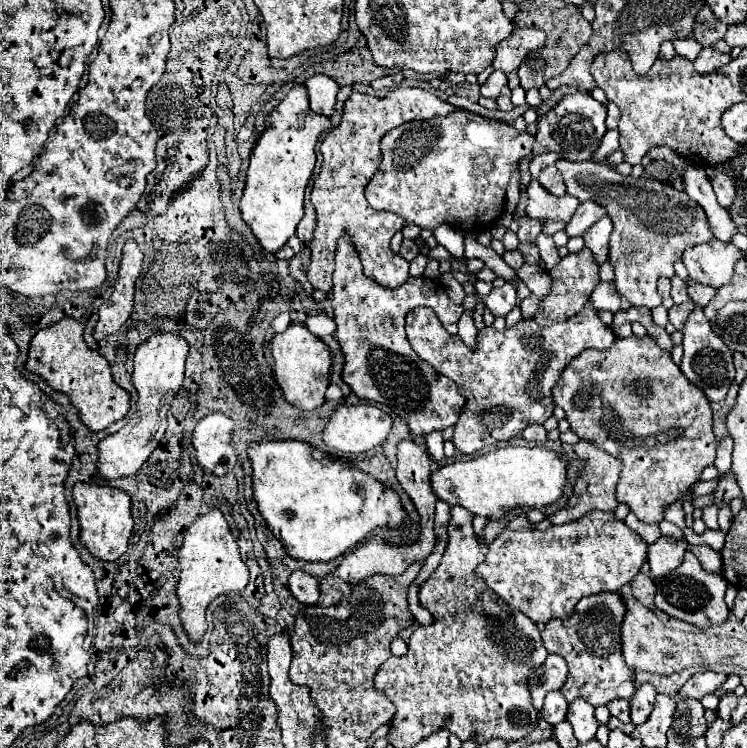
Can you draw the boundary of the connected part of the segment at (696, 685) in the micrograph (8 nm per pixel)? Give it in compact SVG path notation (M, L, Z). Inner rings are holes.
M712 671L696 673L684 683L680 693L694 697L694 699L702 699L708 693L716 693L726 679L728 679L728 675L724 675L724 673L712 673Z

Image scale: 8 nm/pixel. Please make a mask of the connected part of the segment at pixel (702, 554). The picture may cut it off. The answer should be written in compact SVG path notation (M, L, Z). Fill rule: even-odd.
M702 545L702 547L694 547L694 553L696 557L702 561L702 567L707 572L717 572L722 568L722 559L720 552L710 549L708 545Z

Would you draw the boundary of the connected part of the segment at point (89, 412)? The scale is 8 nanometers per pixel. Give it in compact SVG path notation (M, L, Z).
M66 317L46 329L40 329L32 343L26 359L26 369L40 375L52 389L70 395L72 403L78 407L82 423L90 431L104 431L118 419L122 419L130 409L130 393L122 389L114 379L108 361L94 349L90 349L84 339L84 325L72 317Z

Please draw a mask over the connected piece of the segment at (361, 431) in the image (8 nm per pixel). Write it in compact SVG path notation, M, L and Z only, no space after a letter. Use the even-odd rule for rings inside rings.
M338 405L324 429L324 443L332 451L344 453L366 453L370 449L382 447L392 429L392 417L376 405Z

